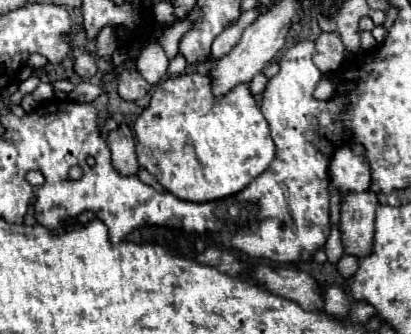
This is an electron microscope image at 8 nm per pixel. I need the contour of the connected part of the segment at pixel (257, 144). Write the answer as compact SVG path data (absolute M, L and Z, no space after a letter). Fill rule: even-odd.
M196 72L162 80L152 94L150 106L138 116L134 132L140 166L156 176L168 192L188 202L208 202L232 196L246 188L274 160L274 142L270 138L268 122L250 92L250 84L238 84L226 96L218 98L212 94L212 78Z

